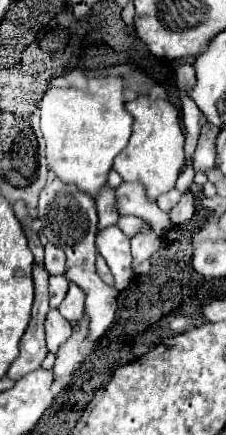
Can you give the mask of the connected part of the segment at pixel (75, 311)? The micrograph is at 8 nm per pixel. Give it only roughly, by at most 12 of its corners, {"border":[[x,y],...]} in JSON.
{"border":[[70,282],[60,304],[68,322],[78,322],[84,314],[84,292]]}

